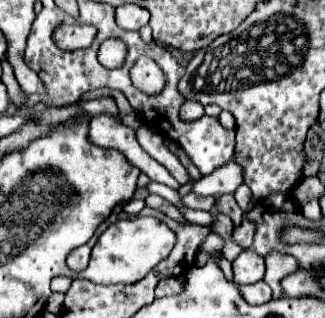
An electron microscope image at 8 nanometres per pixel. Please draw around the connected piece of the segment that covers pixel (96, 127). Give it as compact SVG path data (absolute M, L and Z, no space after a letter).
M99 114L99 116L93 116L91 122L89 122L89 142L93 142L95 146L101 146L101 148L113 148L113 150L123 150L123 154L133 162L137 164L137 168L141 172L147 172L147 176L155 182L161 182L161 184L167 184L171 188L179 188L179 182L169 174L169 170L159 164L157 160L153 160L137 142L135 138L135 132L127 126L123 126L117 118L113 116L105 116L105 114Z

